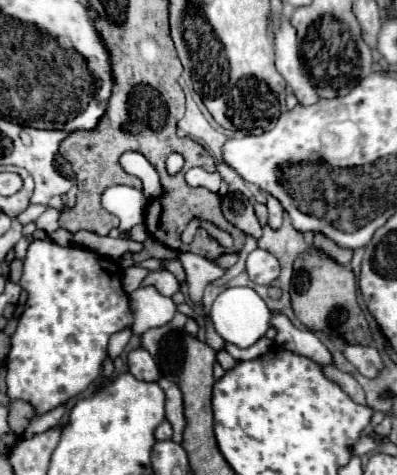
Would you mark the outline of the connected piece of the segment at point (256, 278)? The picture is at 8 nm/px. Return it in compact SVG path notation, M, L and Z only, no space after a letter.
M258 248L251 252L246 260L246 271L249 273L251 281L259 283L259 285L269 285L271 281L275 281L279 277L279 265L273 265L273 261L271 261L273 257L266 253L268 252Z

